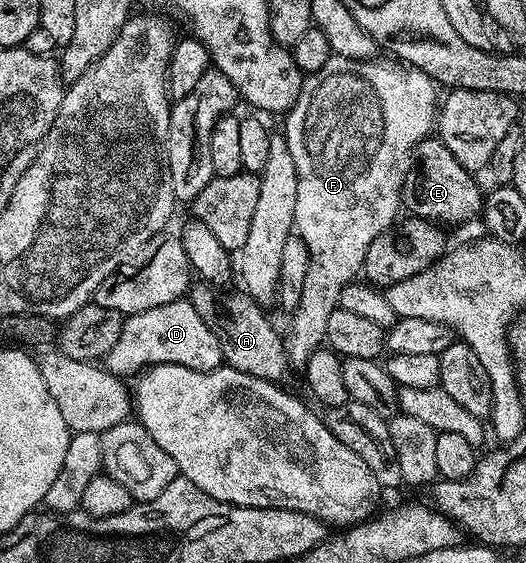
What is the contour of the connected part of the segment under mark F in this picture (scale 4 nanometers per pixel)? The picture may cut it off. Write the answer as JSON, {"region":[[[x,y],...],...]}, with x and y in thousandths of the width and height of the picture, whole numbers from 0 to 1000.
{"region":[[[629,98],[605,128],[591,128],[576,140],[567,172],[540,206],[540,240],[555,288],[563,288],[559,403],[589,446],[578,515],[570,515],[570,536],[549,556],[551,584],[540,590],[544,634],[567,657],[580,655],[591,629],[614,616],[624,563],[644,545],[643,529],[652,512],[688,483],[700,437],[755,387],[757,369],[760,377],[766,368],[764,336],[776,320],[779,288],[789,286],[795,256],[819,240],[829,220],[835,151],[795,121],[740,121],[722,108],[719,103],[671,107]]]}

